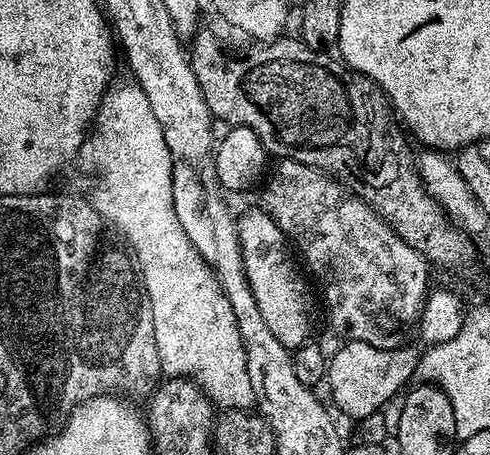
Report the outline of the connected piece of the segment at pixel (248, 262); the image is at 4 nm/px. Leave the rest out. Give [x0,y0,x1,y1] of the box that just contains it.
[238,209,318,349]

